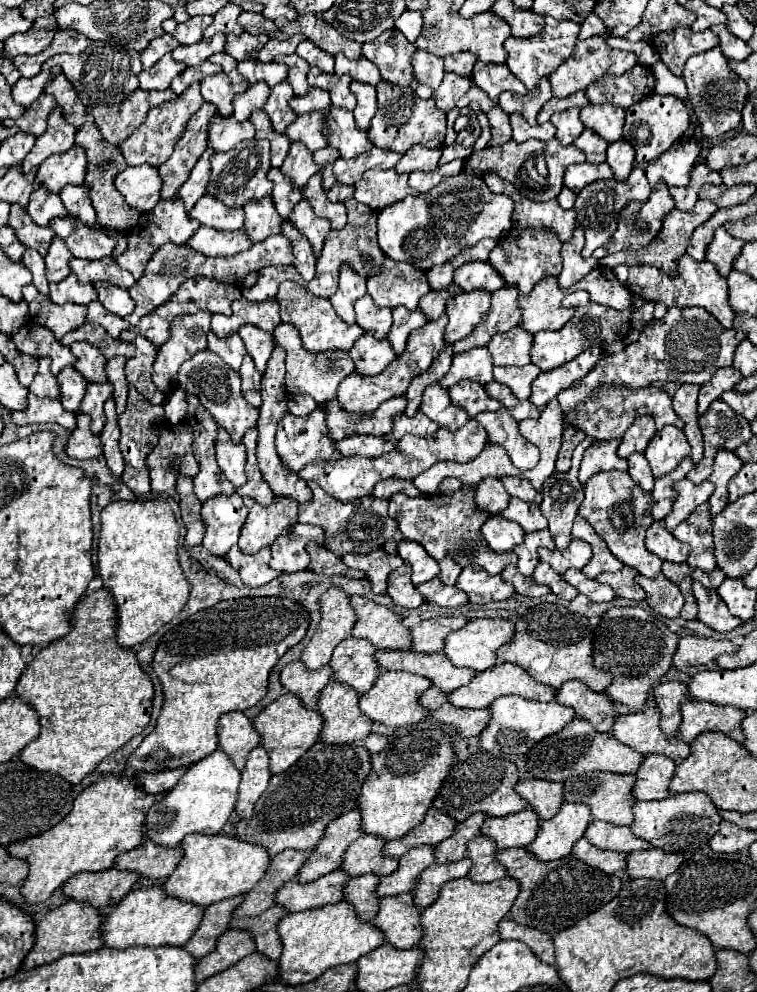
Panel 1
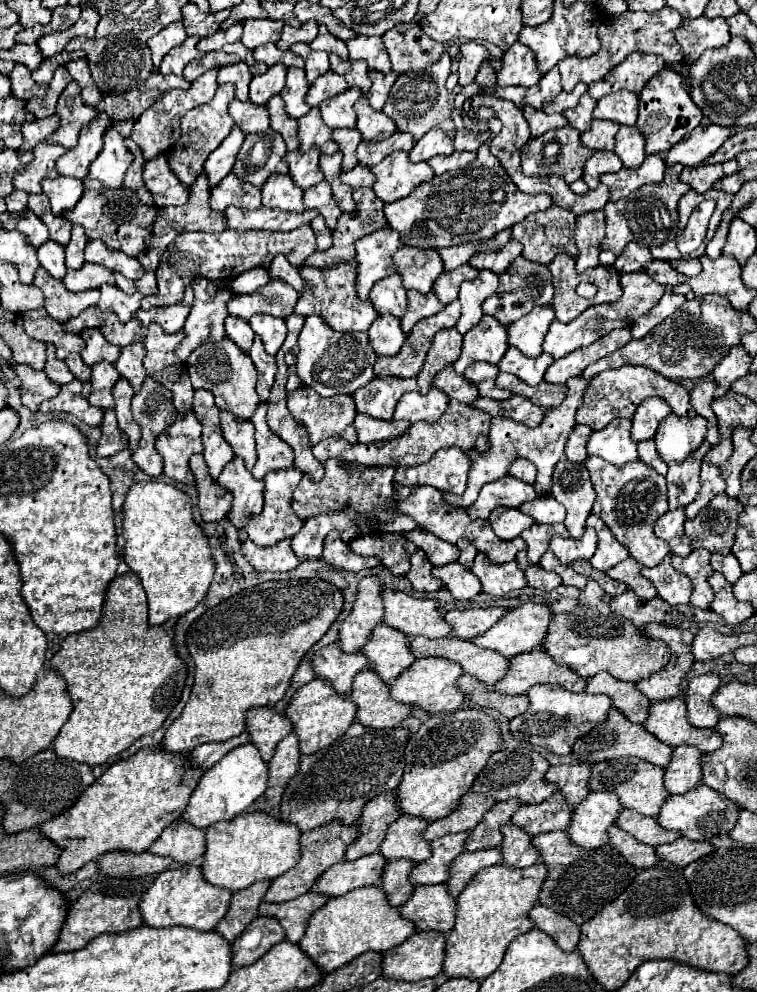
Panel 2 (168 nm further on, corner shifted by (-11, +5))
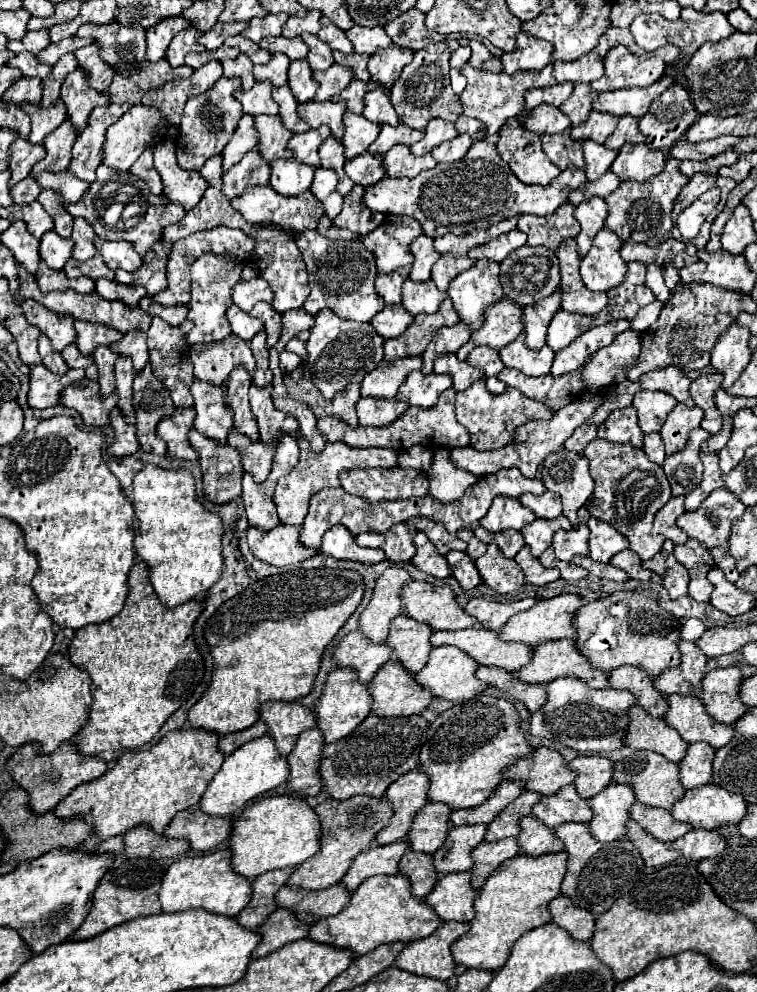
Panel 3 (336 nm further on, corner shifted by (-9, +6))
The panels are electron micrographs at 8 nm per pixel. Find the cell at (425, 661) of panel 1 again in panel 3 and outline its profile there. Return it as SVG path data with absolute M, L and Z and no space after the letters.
M466 628L466 630L456 630L456 632L448 632L448 630L444 630L444 632L432 632L430 644L432 646L456 646L464 654L468 654L470 658L474 658L478 664L504 668L508 672L516 672L518 668L522 668L524 664L528 664L530 662L530 652L532 652L530 646L518 644L518 642L506 644L506 642L498 640L498 632L484 630L484 628Z

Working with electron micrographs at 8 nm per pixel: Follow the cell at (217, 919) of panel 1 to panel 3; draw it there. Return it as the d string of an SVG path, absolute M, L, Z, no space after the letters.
M286 868L286 870L272 870L272 872L266 872L262 876L254 878L250 902L236 916L236 922L242 928L256 930L258 924L262 924L266 920L268 912L274 912L276 910L274 892L278 892L278 888L284 886L284 882L288 880L290 874L292 874L292 870Z

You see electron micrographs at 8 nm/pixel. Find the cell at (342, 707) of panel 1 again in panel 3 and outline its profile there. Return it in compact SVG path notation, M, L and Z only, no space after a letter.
M394 660L386 662L376 672L368 684L368 692L372 696L370 712L380 718L422 714L432 700L430 692L418 688L414 676Z

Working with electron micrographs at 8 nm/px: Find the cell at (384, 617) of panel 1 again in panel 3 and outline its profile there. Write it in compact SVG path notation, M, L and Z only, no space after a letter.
M408 582L402 586L404 614L430 626L432 630L472 628L476 620L454 602L450 586L432 586L426 582Z

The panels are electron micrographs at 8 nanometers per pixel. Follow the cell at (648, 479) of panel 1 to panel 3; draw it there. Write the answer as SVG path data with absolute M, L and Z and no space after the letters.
M658 432L644 436L644 448L642 448L642 450L646 452L646 456L648 456L654 464L658 464L658 466L664 464L664 456L666 456L666 454L664 454L662 440L660 440Z

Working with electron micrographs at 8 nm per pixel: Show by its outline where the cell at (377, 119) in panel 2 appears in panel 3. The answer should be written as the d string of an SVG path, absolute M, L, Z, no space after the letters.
M376 88L372 92L368 92L364 96L364 112L362 112L370 122L374 124L398 124L400 118L398 114L394 112L392 104L390 104L390 98L388 94L382 92L382 88Z

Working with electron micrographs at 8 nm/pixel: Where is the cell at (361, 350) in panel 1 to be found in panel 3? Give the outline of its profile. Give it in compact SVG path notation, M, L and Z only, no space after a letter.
M398 306L398 308L384 308L372 318L372 326L382 338L388 340L388 338L400 336L412 324L412 320L414 318L402 306Z

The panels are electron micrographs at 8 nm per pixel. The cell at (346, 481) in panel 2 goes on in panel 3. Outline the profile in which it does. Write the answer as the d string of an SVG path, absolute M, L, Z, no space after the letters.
M298 438L298 444L300 444L300 462L288 476L284 476L284 480L278 482L274 490L274 502L282 524L300 526L308 512L310 498L326 486L340 486L340 472L354 468L394 468L396 464L396 452L388 452L386 448L350 448L346 444L326 444L326 448L318 456L314 456L310 454L310 448L306 448L306 442L302 438Z

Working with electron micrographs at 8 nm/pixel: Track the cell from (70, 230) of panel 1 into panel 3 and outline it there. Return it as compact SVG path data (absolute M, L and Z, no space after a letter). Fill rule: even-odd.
M104 164L98 166L96 180L90 184L82 200L68 204L66 210L74 218L82 216L86 222L90 222L96 236L104 240L126 240L134 244L138 256L144 256L150 246L162 238L162 230L168 224L178 222L186 214L184 208L178 208L178 204L170 204L170 200L166 200L164 196L152 196L146 184L142 184L142 180L138 180L130 172L114 172L114 168L106 168ZM128 206L138 206L138 214L132 214L132 208Z

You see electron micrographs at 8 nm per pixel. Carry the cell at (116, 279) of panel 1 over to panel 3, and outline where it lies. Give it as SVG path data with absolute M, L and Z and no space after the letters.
M94 238L94 246L100 252L100 256L104 258L104 264L112 270L126 270L126 272L136 272L138 266L142 266L140 256L134 252L132 244L126 242L112 242L112 240L102 240L102 238Z

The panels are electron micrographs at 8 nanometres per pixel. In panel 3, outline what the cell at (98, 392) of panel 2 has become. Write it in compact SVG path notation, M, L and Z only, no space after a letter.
M100 346L100 348L96 348L92 358L94 358L98 372L100 372L100 378L98 378L100 396L106 398L114 392L114 364L118 360L118 354L114 354L108 346Z

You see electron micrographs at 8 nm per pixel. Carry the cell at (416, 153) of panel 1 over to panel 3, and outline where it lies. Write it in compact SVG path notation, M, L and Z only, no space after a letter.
M434 118L428 122L426 130L424 130L424 138L416 144L410 146L410 152L414 156L424 156L428 154L430 150L434 150L436 146L440 146L442 142L448 142L452 138L456 138L456 128L452 122L446 122L446 120L440 120L440 118Z

